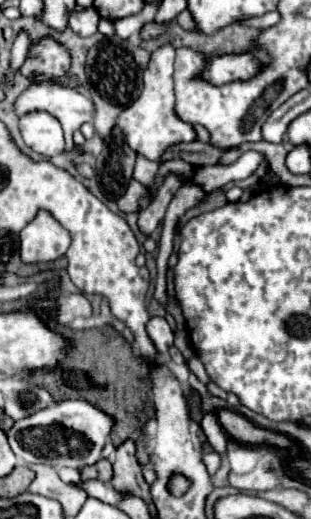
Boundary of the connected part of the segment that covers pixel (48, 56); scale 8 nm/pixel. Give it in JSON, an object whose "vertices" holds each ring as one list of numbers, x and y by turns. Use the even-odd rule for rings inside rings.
{"vertices":[[42,39,34,43,32,53,20,71,22,75,40,73,42,81,50,81,50,79,58,81,58,77,68,73,68,69,70,69,68,51,52,39]]}

